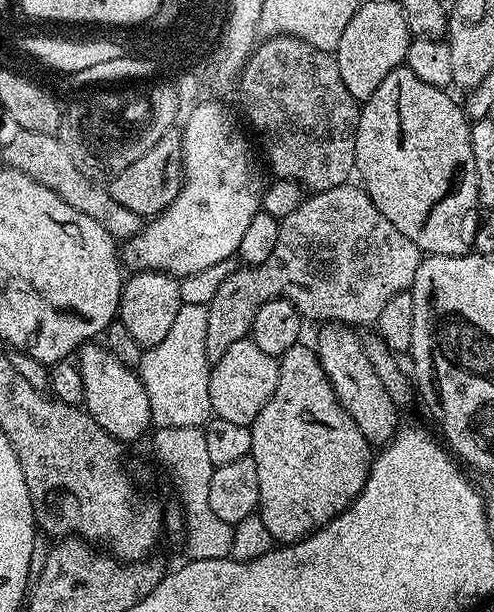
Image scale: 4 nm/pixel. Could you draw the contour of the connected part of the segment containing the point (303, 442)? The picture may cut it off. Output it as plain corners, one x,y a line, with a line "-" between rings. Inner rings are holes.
300,341
296,345
292,345
292,349
285,351
278,359
276,393
272,393
268,405
264,405
264,409
260,409
260,417
256,417
256,421
250,424
249,429
252,433
252,449
250,450
250,455
256,461
256,474
260,477
258,511
262,516
264,525
268,525
268,533
272,533
272,537
276,541
281,541
283,544
289,545
297,543
300,539
305,539
308,535
314,534
318,528
323,527
325,523
330,523
345,507
350,506
357,495
362,492
364,485
368,481
372,462
371,445
364,437
364,433
360,433
356,421
352,421
350,414
340,405
340,401
336,397
336,393
332,389
332,385
328,381
324,369
318,363
317,350
315,350
313,346
305,347
305,342

